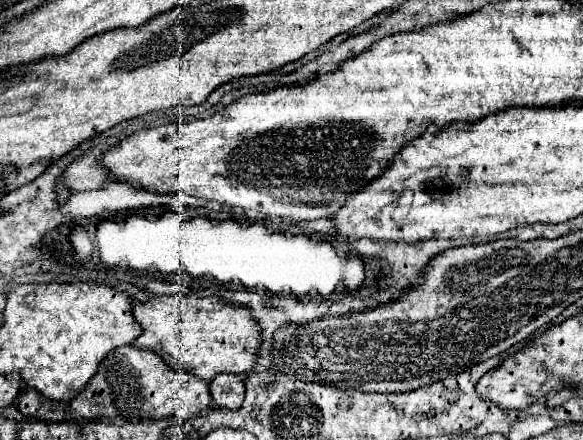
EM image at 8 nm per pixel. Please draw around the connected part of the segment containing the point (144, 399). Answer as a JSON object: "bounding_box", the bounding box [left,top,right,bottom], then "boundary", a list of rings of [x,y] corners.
{"bounding_box":[17,345,209,421],"boundary":[[[123,345],[113,349],[101,363],[93,379],[85,389],[69,401],[45,399],[39,391],[29,389],[19,395],[17,409],[25,417],[35,417],[41,421],[79,421],[79,419],[115,419],[143,421],[143,419],[163,419],[179,417],[193,419],[209,404],[209,384],[193,377],[191,373],[171,369],[159,353],[151,349],[139,349],[135,345]]]}

